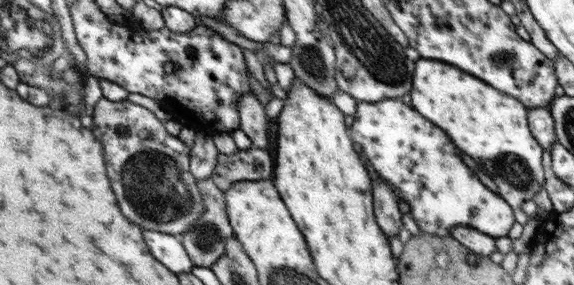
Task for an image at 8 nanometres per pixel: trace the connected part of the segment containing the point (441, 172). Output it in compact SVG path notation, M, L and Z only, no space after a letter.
M401 98L384 99L378 102L357 101L354 122L353 125L351 125L351 136L353 136L351 137L353 142L361 144L361 150L368 160L368 164L372 168L373 173L379 176L379 178L383 178L389 186L395 188L395 196L397 196L397 199L403 198L403 200L409 204L411 216L413 216L413 220L416 222L421 232L427 232L427 234L431 232L431 235L435 236L451 236L451 228L455 228L455 226L469 226L469 228L475 228L475 230L492 237L507 236L510 233L511 227L515 224L515 218L513 218L513 212L511 212L511 208L509 208L509 203L503 200L503 197L499 198L499 196L489 190L487 186L481 184L481 180L477 178L477 174L461 160L461 150L447 138L447 134L445 134L441 128L437 128L435 124L431 124L427 118L423 118L423 116L419 114L419 111L413 110L411 106L407 106L405 102L401 101Z

